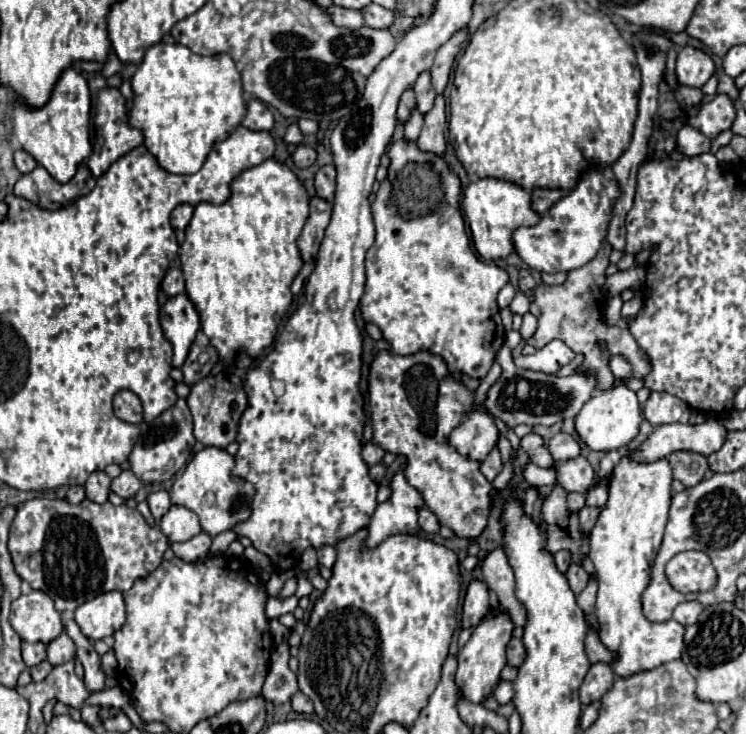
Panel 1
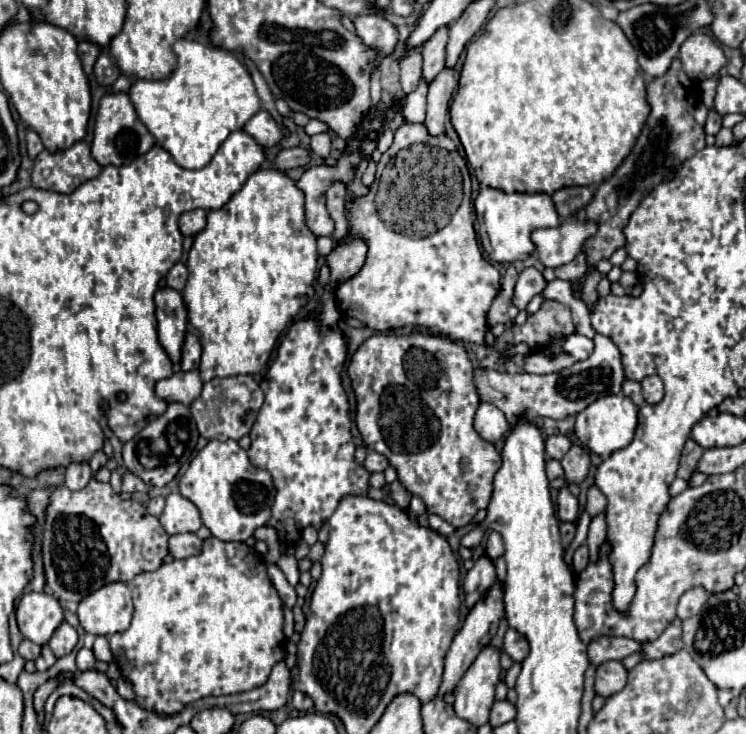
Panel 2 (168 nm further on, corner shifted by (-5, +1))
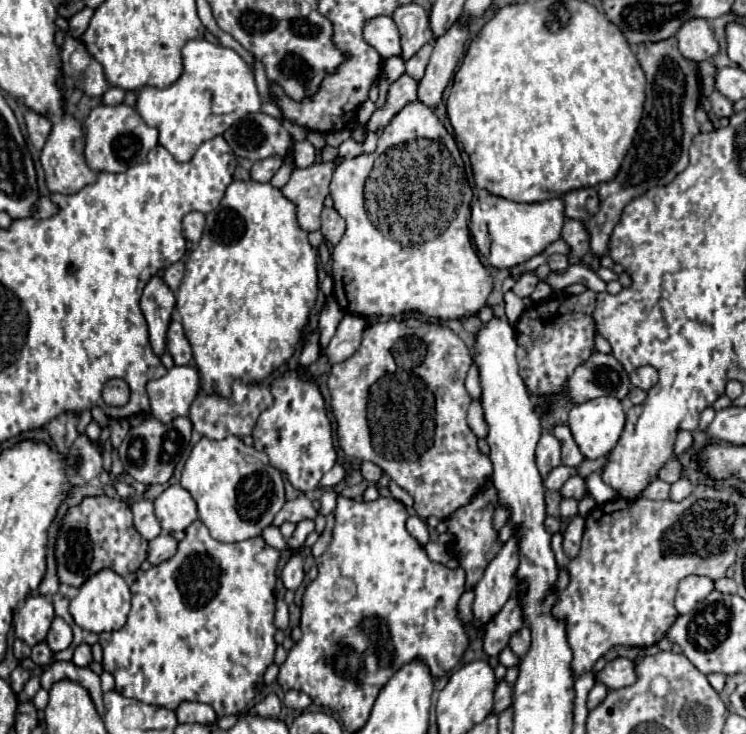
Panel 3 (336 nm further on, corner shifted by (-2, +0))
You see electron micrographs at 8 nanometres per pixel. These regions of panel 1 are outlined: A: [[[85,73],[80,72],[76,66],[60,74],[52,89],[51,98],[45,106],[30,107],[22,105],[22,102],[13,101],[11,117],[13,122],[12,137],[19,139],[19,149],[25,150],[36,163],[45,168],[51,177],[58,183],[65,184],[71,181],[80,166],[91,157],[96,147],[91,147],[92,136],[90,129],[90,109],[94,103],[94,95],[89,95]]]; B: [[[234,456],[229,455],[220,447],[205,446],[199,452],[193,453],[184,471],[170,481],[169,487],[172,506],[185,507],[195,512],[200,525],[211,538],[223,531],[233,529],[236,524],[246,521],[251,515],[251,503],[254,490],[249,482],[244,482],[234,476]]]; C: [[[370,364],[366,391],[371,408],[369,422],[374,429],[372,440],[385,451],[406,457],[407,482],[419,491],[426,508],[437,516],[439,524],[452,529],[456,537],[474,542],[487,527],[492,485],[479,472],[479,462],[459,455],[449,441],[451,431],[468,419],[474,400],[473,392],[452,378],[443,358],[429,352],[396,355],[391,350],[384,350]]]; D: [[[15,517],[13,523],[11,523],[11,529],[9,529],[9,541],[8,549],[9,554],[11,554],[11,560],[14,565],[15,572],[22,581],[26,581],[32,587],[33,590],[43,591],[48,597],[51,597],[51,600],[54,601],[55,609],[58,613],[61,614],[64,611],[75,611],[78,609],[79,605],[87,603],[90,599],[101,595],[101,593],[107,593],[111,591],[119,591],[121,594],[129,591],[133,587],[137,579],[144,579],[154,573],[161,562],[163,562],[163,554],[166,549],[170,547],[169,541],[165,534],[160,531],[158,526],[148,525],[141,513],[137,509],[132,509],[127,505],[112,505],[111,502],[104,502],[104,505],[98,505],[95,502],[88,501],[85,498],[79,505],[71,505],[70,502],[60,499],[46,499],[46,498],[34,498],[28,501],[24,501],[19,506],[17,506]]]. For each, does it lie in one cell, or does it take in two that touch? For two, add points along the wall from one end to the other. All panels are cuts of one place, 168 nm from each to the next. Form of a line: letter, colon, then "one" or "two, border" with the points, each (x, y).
A: one
B: one
C: one
D: one

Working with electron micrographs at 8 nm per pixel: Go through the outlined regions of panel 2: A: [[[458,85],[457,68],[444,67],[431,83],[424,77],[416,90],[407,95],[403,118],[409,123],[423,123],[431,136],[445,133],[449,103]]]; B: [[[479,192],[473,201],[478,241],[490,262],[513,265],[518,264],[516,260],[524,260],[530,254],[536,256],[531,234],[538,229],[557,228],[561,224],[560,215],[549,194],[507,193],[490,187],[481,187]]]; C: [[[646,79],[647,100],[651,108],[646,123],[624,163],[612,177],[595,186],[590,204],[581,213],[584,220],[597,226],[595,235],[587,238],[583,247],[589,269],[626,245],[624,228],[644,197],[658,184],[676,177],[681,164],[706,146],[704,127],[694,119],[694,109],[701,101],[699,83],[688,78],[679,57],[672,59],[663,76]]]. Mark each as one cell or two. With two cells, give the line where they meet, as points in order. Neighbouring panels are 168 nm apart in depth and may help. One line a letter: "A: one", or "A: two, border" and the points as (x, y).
A: two, border (429, 83), (426, 103), (423, 123)
B: one
C: one

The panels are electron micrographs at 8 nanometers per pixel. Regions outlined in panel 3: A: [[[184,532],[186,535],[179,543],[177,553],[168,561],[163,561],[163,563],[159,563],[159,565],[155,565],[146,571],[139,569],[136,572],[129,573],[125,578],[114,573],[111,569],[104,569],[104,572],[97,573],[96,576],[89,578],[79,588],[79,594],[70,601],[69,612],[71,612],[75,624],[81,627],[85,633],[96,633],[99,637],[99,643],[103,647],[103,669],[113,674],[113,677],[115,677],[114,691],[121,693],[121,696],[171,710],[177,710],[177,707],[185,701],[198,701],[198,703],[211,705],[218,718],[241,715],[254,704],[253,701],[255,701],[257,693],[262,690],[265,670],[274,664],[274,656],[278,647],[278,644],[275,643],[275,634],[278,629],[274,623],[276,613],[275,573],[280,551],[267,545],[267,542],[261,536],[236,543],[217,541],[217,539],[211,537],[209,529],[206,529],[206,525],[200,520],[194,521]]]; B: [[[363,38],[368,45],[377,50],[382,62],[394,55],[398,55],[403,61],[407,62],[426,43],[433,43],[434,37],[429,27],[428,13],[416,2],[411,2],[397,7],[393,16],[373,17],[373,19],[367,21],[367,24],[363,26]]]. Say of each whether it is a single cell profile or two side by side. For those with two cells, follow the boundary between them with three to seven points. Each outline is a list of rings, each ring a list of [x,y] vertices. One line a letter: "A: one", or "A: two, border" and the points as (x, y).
A: two, border (124, 578), (131, 598), (126, 621), (116, 630), (101, 632), (98, 636)
B: two, border (392, 16), (399, 36), (400, 52), (398, 55)

